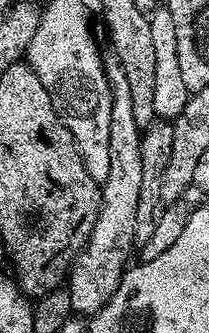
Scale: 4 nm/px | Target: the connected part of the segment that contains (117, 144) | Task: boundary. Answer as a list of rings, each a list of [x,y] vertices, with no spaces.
[[[116,59],[105,62],[106,78],[110,84],[112,95],[112,119],[108,119],[108,179],[100,183],[102,202],[96,215],[96,223],[86,240],[86,246],[79,253],[68,274],[68,292],[70,307],[75,314],[93,315],[98,313],[114,297],[116,287],[120,287],[120,279],[131,264],[130,252],[136,249],[134,236],[136,235],[136,203],[140,203],[140,187],[144,171],[140,164],[140,143],[143,130],[139,129],[136,119],[132,116],[132,91],[128,88],[128,78]]]

